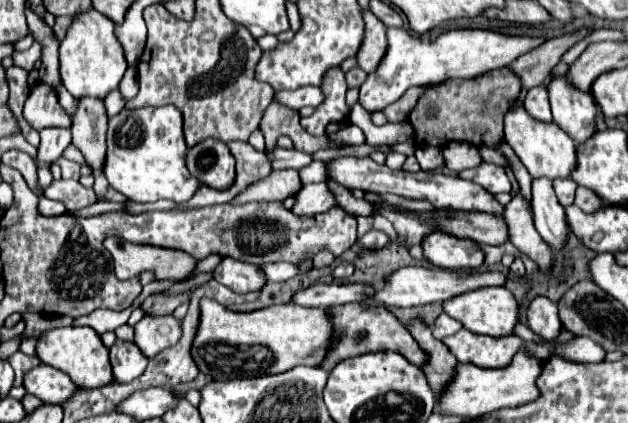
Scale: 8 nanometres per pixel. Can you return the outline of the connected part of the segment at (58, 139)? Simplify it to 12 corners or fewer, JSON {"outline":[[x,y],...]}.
{"outline":[[68,130],[40,132],[36,174],[40,194],[52,184],[50,166],[70,144]]}

